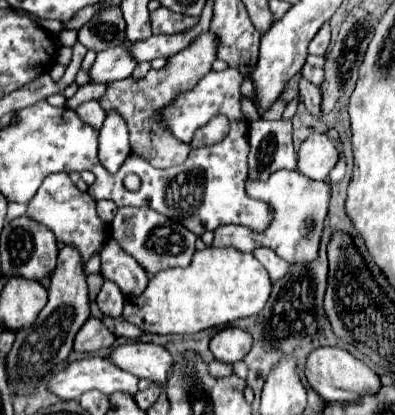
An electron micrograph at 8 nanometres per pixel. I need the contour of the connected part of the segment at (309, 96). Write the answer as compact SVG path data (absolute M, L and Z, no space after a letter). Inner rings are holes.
M305 78L299 80L299 94L301 94L301 100L305 104L305 108L313 114L313 116L319 116L319 106L321 106L321 92L315 84L307 82Z

